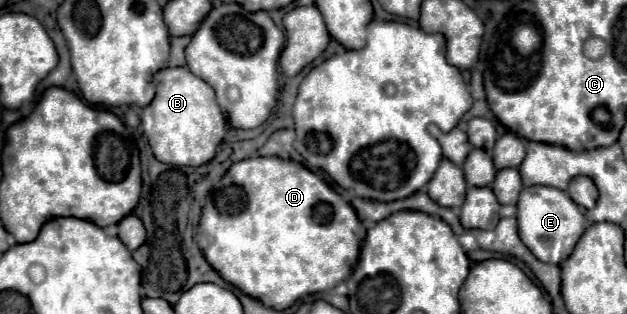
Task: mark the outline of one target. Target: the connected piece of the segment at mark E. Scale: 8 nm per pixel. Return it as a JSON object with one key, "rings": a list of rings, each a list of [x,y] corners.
{"rings":[[[546,185],[522,189],[518,201],[518,231],[524,245],[544,263],[562,263],[574,249],[580,235],[586,231],[584,213],[568,197],[566,191]]]}

